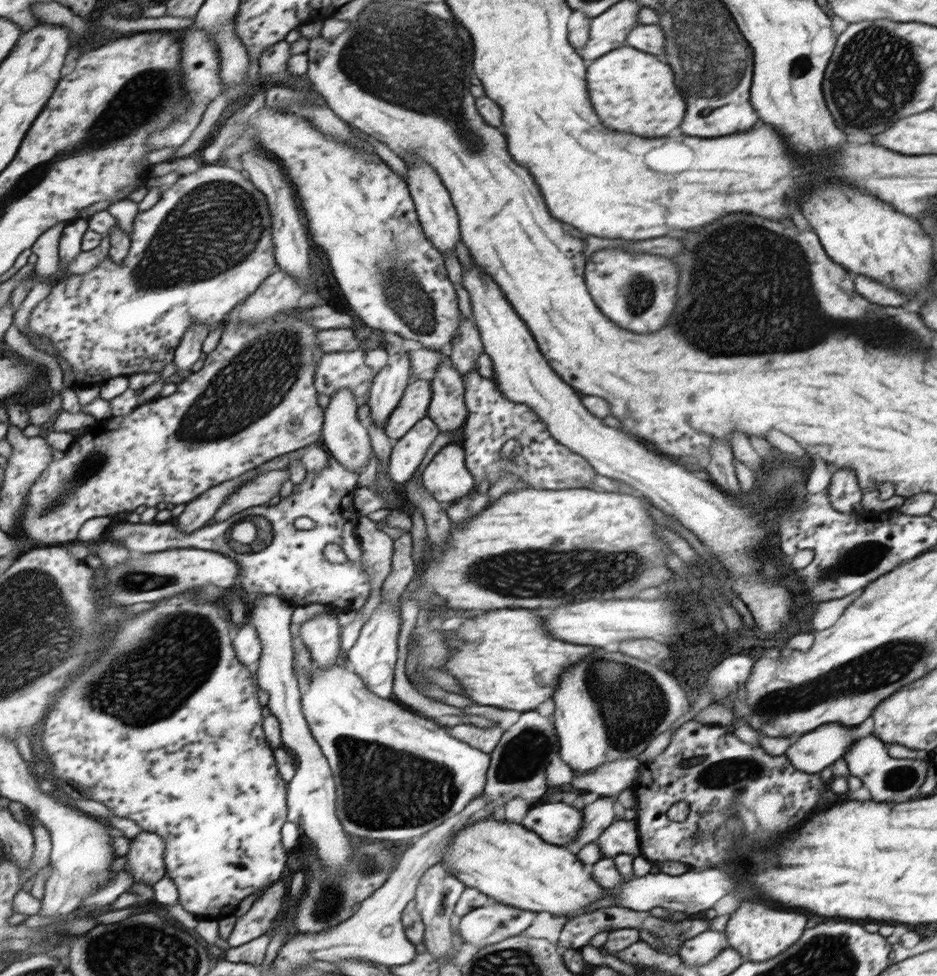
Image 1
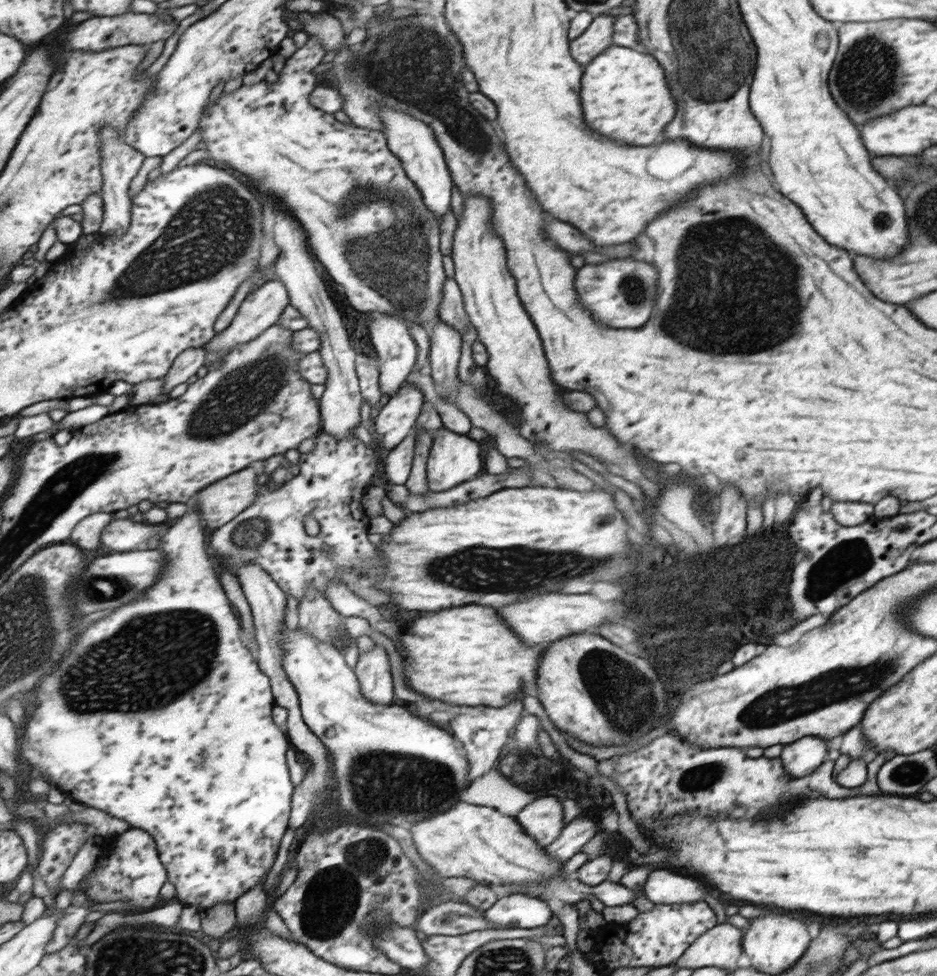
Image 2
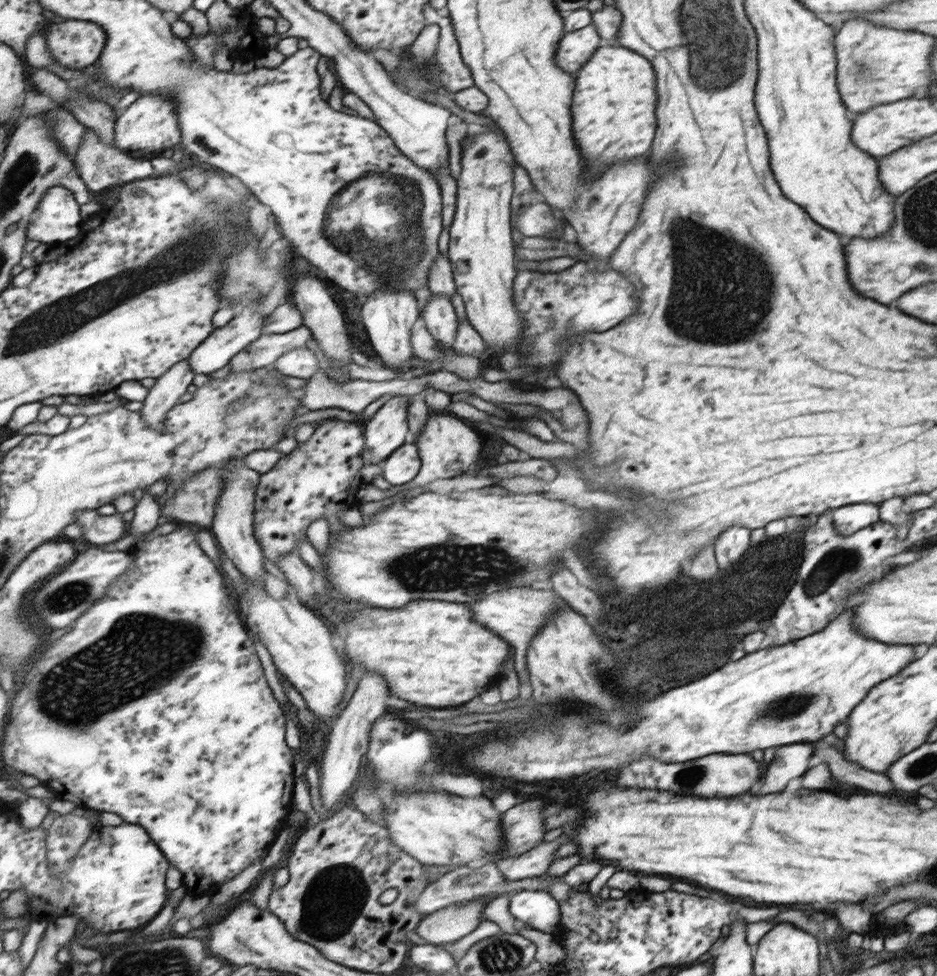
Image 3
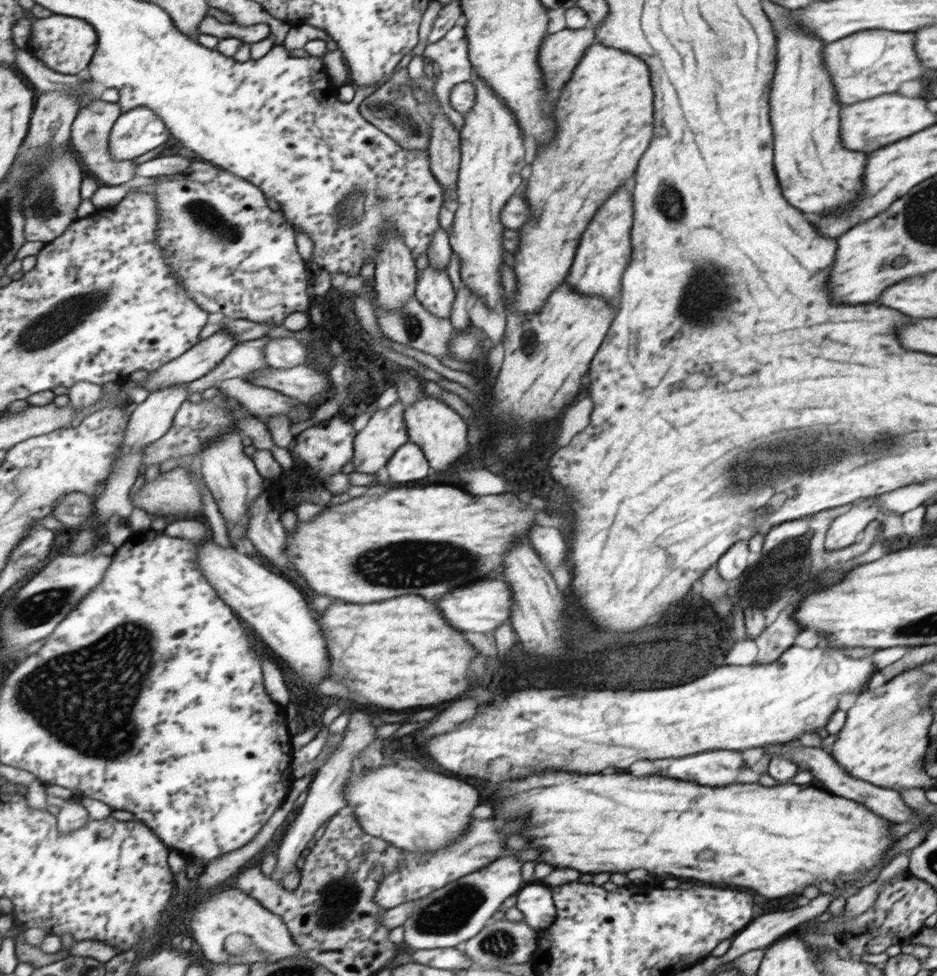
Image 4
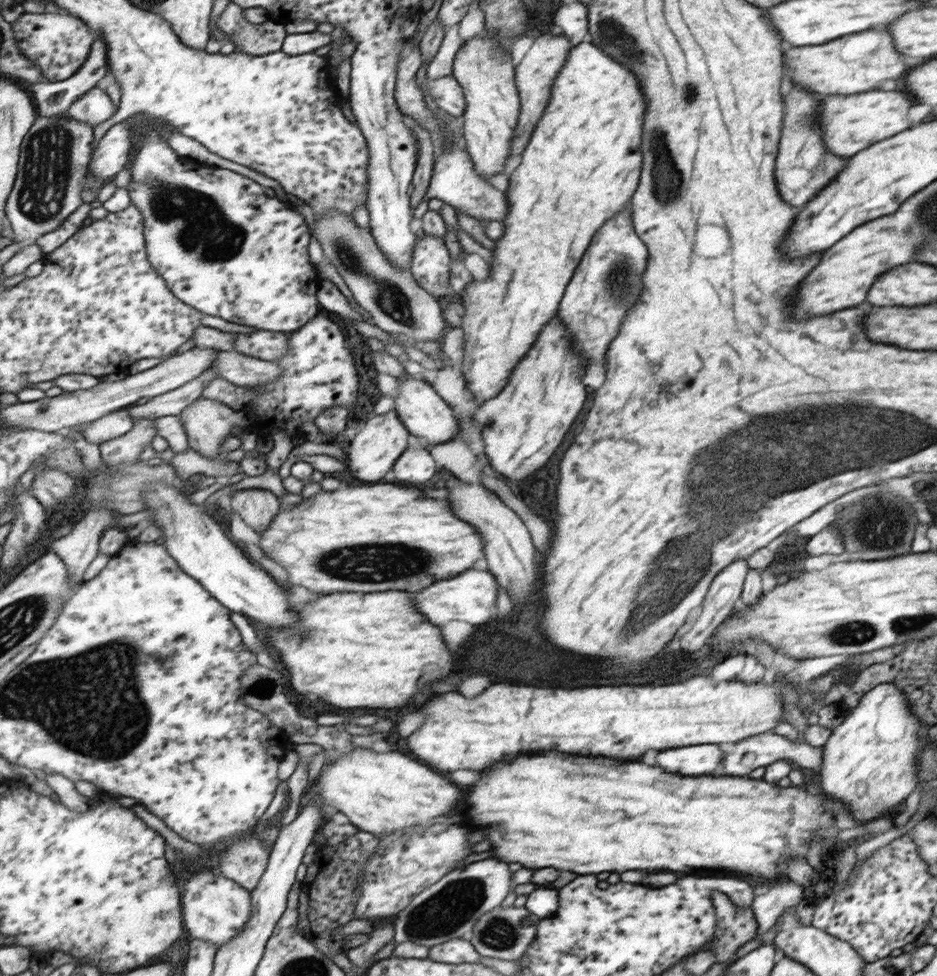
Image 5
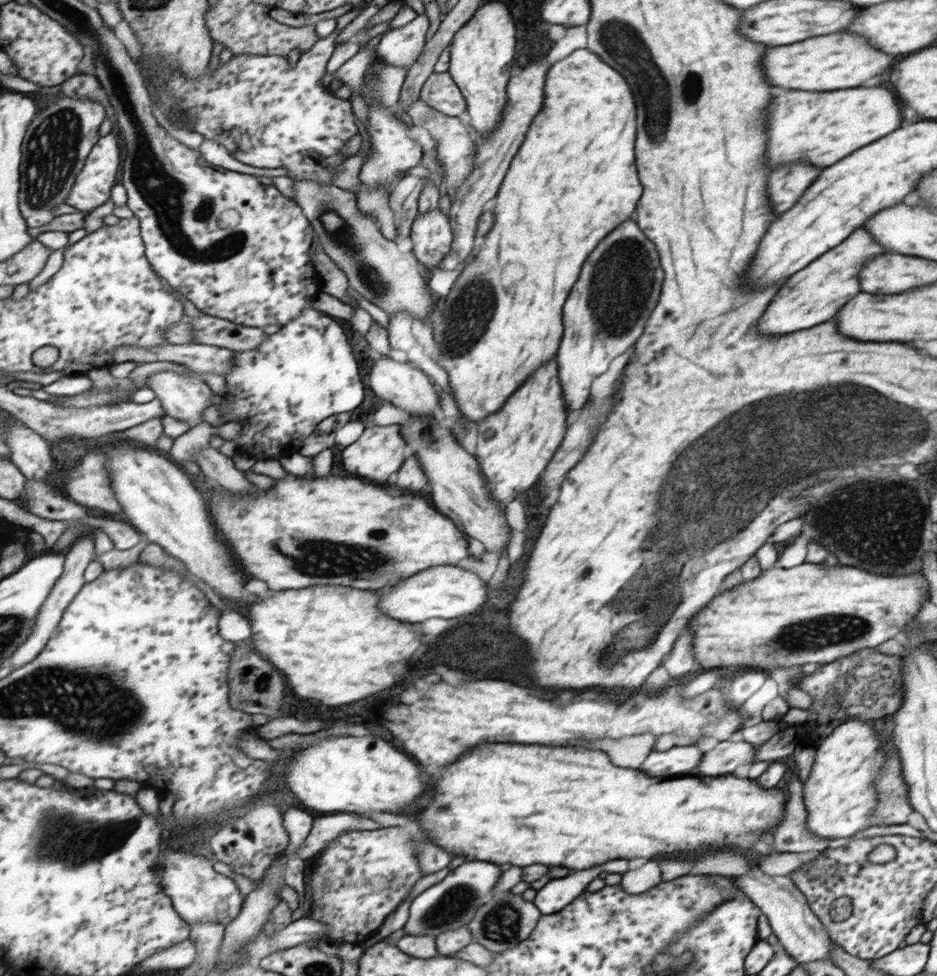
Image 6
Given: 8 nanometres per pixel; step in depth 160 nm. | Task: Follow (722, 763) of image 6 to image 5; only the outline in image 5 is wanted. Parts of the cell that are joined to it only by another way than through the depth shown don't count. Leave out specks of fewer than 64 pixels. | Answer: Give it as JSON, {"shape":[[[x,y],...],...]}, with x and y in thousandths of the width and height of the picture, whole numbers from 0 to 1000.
{"shape":[[[825,750],[807,752],[807,754],[801,754],[799,758],[787,760],[787,764],[778,762],[774,766],[774,793],[776,795],[797,795],[801,789],[806,789],[810,785],[816,786],[828,779],[842,779],[855,787],[874,790],[877,780],[877,765],[866,764],[854,757],[842,758]]]}

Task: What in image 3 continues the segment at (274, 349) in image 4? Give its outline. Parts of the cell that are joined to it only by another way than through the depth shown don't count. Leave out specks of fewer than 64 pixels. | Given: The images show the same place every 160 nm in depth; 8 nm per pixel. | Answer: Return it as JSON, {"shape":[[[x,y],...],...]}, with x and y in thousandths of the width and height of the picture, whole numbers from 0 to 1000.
{"shape":[[[329,355],[316,357],[295,369],[290,375],[298,382],[315,387],[334,387],[340,380],[340,366]]]}

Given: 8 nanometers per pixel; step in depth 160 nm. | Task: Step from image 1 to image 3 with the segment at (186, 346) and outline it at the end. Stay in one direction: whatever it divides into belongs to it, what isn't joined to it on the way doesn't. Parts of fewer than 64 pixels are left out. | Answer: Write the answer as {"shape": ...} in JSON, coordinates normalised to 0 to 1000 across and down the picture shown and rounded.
{"shape":[[[197,368],[166,388],[165,395],[160,398],[150,419],[155,432],[160,438],[174,444],[179,422],[191,414],[191,408],[200,402],[202,393],[206,393],[206,385],[208,382],[204,377],[203,369]]]}

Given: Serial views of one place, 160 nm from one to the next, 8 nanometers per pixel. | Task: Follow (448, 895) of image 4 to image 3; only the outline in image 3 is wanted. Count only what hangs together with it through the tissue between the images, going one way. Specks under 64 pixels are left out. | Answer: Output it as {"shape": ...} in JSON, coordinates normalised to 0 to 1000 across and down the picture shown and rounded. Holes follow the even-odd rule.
{"shape":[[[599,855],[590,863],[580,863],[577,867],[571,867],[569,871],[562,871],[560,875],[552,877],[547,884],[536,894],[542,903],[553,903],[559,900],[576,899],[592,881],[592,871],[597,865],[603,865],[605,857]],[[515,918],[495,924],[479,924],[464,935],[454,936],[443,951],[444,957],[459,968],[486,965],[513,945],[517,926]]]}

